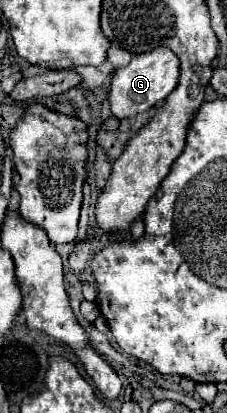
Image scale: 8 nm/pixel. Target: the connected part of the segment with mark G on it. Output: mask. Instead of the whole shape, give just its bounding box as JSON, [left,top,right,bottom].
[109,47,179,117]

